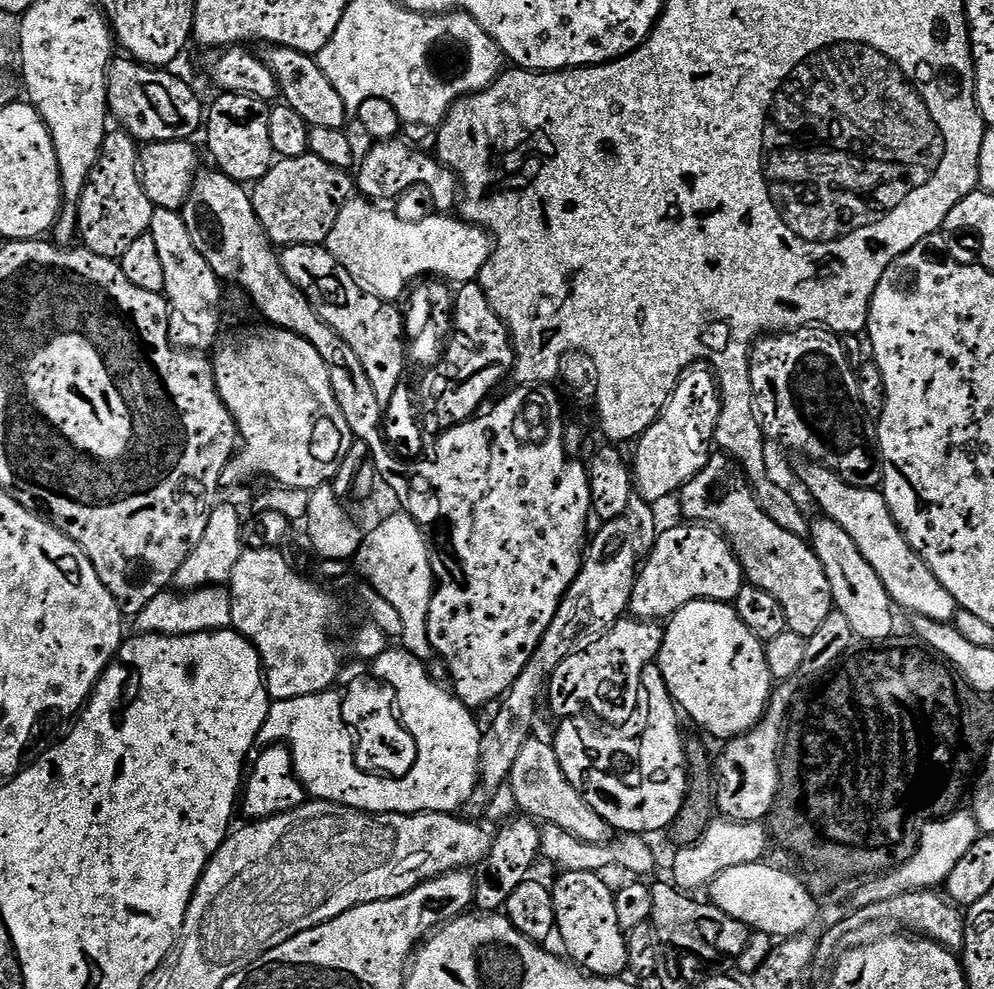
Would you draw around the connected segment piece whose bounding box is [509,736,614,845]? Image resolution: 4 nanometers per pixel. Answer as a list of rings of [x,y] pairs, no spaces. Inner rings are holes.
[[[532,736],[525,742],[510,772],[510,787],[517,809],[525,817],[558,826],[558,830],[566,830],[566,834],[574,834],[574,838],[587,844],[613,843],[614,829],[588,806],[583,794],[570,784],[566,774],[562,774],[555,747],[537,738]]]

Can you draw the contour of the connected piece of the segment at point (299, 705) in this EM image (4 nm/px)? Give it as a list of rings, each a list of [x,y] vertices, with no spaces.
[[[336,690],[310,694],[302,698],[290,698],[269,703],[266,722],[262,722],[262,730],[256,739],[260,746],[286,746],[292,753],[294,770],[300,779],[300,785],[305,793],[316,800],[329,800],[332,806],[339,806],[344,810],[351,810],[360,804],[360,780],[368,777],[369,773],[359,768],[356,762],[357,745],[354,743],[353,733],[343,718],[341,708],[341,693]]]

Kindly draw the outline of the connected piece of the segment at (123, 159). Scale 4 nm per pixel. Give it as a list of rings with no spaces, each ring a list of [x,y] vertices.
[[[109,131],[80,199],[78,236],[83,247],[114,261],[119,261],[126,254],[126,250],[130,250],[132,243],[138,242],[138,238],[145,236],[152,226],[154,205],[146,194],[143,180],[140,179],[140,153],[138,141],[129,132]]]

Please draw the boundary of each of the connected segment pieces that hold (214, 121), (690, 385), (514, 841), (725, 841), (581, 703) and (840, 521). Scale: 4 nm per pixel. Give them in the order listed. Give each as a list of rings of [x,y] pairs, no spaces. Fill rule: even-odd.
[[[225,92],[217,95],[212,108],[206,112],[206,132],[208,128],[208,152],[219,171],[225,172],[237,184],[255,185],[272,169],[274,153],[270,142],[269,101],[250,98],[246,94]]]
[[[704,366],[685,372],[660,419],[639,437],[634,462],[632,460],[632,477],[637,495],[645,501],[657,504],[671,493],[677,493],[702,467],[700,462],[692,462],[692,455],[705,459],[711,453],[715,431],[710,426],[718,421],[717,407],[712,407],[709,401],[714,396],[713,380],[711,371]]]
[[[512,818],[503,825],[504,828],[500,833],[495,833],[492,841],[492,849],[488,851],[488,855],[480,861],[478,865],[478,875],[476,876],[476,899],[475,907],[484,914],[496,914],[507,905],[510,894],[514,894],[514,890],[518,890],[518,886],[522,886],[522,882],[529,879],[532,867],[535,866],[536,860],[540,856],[540,828],[537,827],[531,819],[528,818]]]
[[[725,818],[713,819],[699,841],[692,846],[679,847],[672,860],[673,883],[681,891],[695,892],[710,884],[718,874],[732,866],[759,863],[765,856],[770,834],[762,822],[731,822]]]
[[[625,618],[617,622],[596,644],[588,644],[585,652],[565,655],[563,662],[552,672],[547,683],[546,699],[552,712],[560,718],[575,718],[587,714],[589,717],[607,722],[609,725],[628,724],[635,714],[636,707],[641,707],[642,693],[640,679],[642,670],[653,663],[660,655],[660,647],[664,641],[664,628],[659,623],[635,618]]]
[[[800,462],[796,476],[804,483],[812,500],[821,508],[827,519],[833,520],[858,546],[862,558],[878,574],[882,586],[886,586],[888,596],[897,609],[905,608],[913,617],[921,616],[934,622],[948,624],[955,621],[958,605],[956,599],[948,593],[934,578],[926,562],[908,545],[908,539],[900,532],[890,514],[883,495],[874,488],[855,488],[847,484],[837,472],[832,472],[819,462]]]

